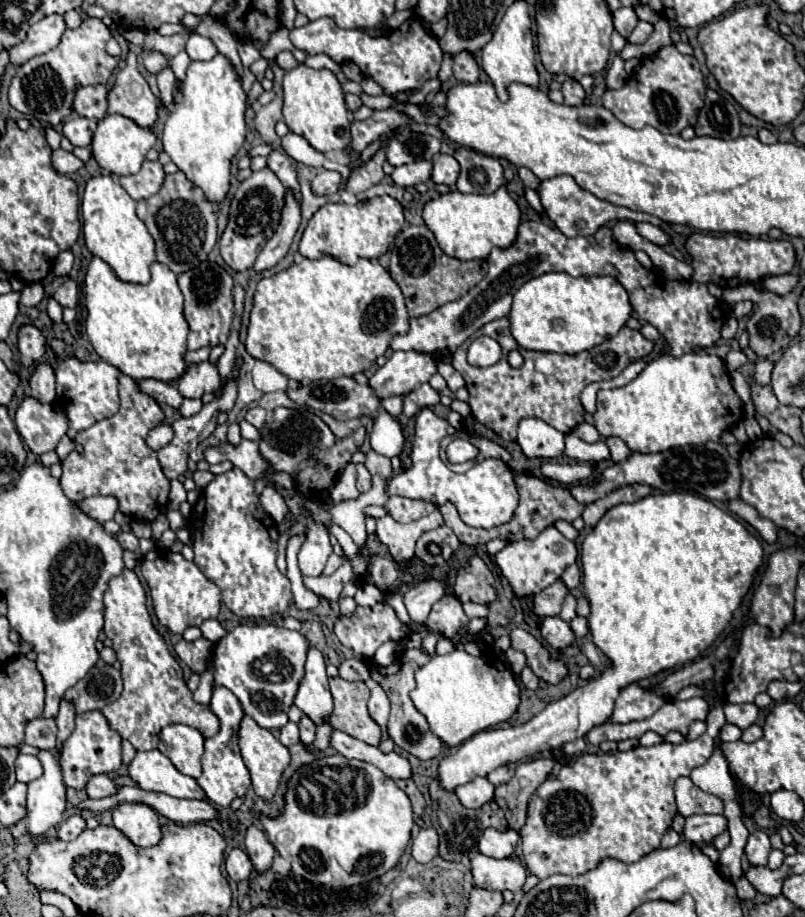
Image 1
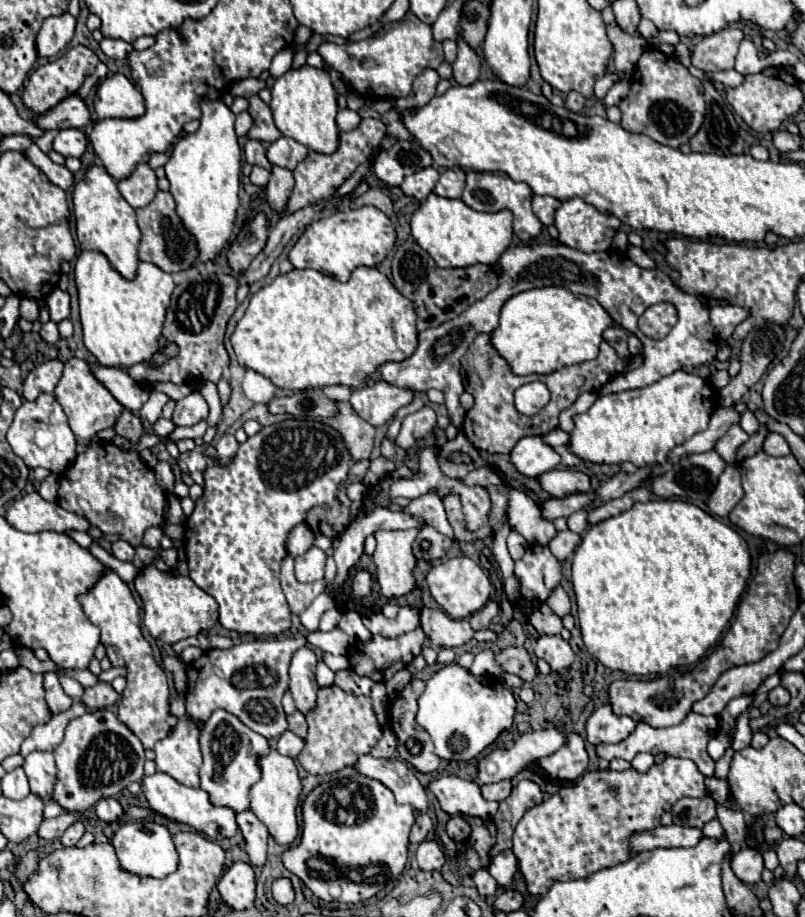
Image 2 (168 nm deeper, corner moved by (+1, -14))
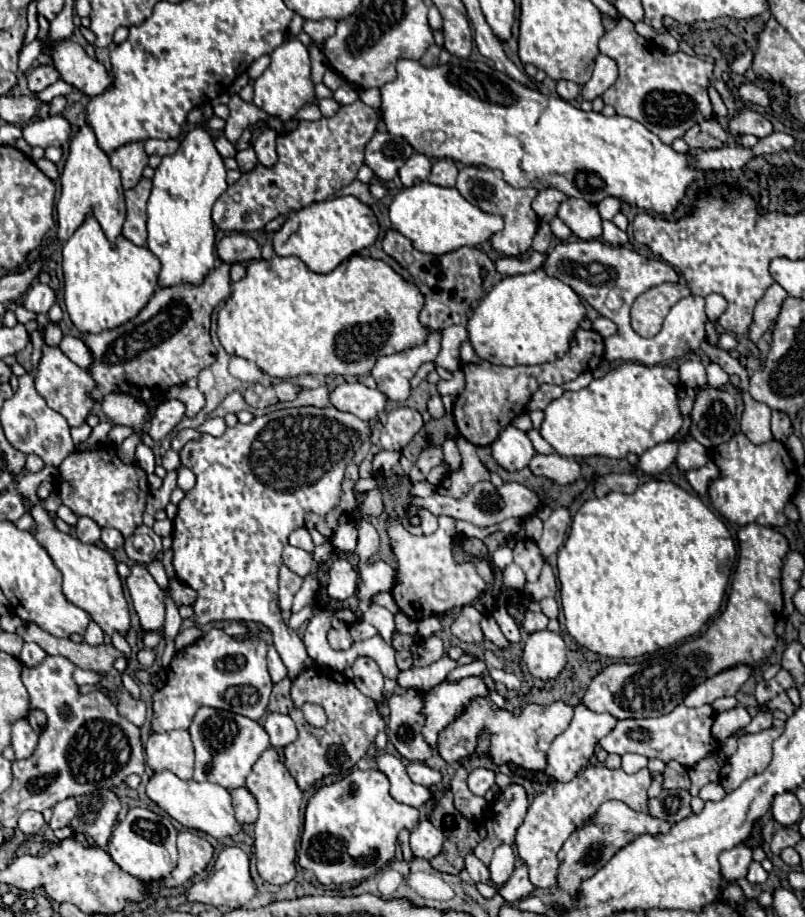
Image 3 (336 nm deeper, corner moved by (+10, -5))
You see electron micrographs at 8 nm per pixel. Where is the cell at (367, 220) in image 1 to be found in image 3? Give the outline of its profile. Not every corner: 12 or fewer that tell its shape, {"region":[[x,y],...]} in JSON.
{"region":[[356,197],[292,213],[276,255],[330,273],[372,247],[378,221]]}

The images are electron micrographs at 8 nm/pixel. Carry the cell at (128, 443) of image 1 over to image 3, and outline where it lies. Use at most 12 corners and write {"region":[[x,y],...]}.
{"region":[[112,447],[74,451],[58,493],[76,515],[130,537],[146,473]]}

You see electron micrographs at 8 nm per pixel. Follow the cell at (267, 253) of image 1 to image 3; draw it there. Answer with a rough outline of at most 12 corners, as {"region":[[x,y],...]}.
{"region":[[274,129],[262,131],[254,143],[258,161],[266,167],[276,163]]}

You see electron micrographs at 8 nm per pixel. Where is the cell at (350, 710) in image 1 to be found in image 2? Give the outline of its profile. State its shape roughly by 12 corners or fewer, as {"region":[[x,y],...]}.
{"region":[[319,688],[297,760],[353,766],[381,740],[371,698]]}

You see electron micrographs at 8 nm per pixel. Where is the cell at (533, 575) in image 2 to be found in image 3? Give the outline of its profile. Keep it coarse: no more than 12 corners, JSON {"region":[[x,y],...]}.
{"region":[[518,539],[514,563],[534,583],[544,565],[536,541]]}

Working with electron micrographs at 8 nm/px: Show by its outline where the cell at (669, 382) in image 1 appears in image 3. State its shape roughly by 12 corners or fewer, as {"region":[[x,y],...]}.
{"region":[[620,363],[544,409],[562,457],[624,459],[680,427],[678,371]]}

